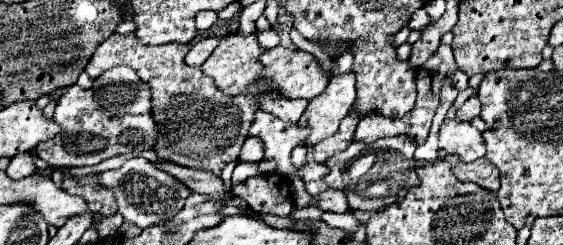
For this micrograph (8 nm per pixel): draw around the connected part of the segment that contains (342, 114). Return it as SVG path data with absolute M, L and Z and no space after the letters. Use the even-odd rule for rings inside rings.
M354 74L332 76L328 88L308 102L306 112L300 118L300 126L312 126L312 134L306 138L306 144L314 146L322 138L336 134L340 122L350 114L356 104L356 80Z

